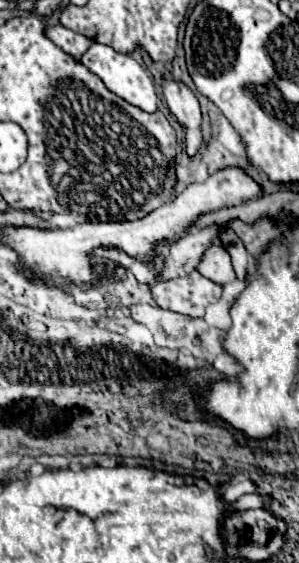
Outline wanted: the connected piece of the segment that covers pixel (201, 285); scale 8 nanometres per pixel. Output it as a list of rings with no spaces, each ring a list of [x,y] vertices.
[[[192,272],[184,278],[174,278],[168,282],[158,282],[152,288],[152,298],[160,308],[192,318],[202,318],[208,304],[214,304],[220,294],[222,286],[200,272]]]

